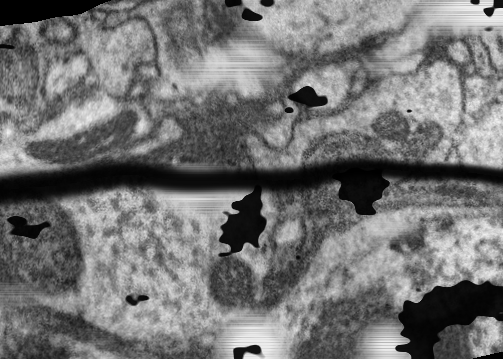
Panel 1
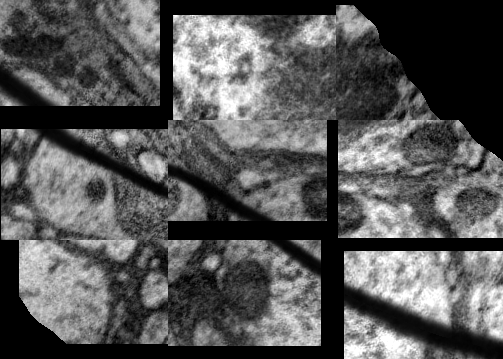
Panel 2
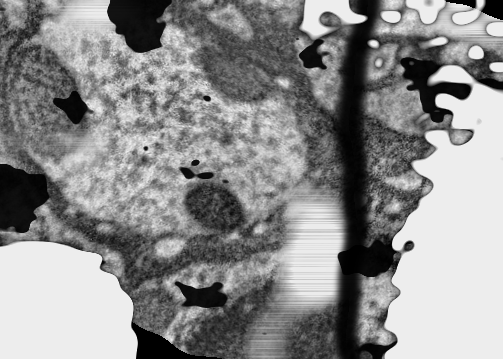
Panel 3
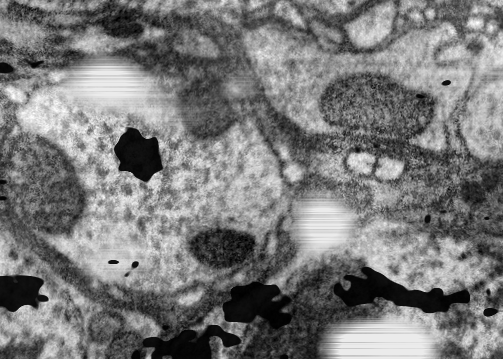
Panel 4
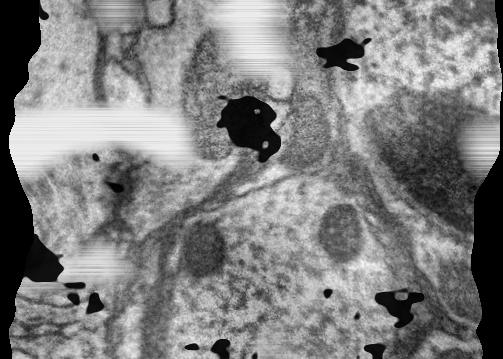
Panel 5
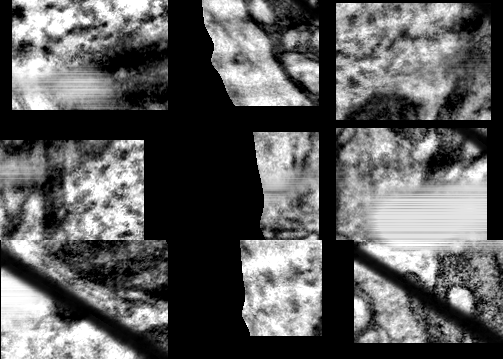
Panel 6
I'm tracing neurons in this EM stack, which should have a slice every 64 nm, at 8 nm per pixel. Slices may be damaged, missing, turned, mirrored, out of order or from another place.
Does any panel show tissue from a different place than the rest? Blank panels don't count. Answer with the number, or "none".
none

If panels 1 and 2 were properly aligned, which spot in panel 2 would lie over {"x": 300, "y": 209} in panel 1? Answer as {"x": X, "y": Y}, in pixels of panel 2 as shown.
{"x": 230, "y": 185}

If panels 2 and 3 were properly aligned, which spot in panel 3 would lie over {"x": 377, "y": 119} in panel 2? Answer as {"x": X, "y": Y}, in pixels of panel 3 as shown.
{"x": 202, "y": 328}

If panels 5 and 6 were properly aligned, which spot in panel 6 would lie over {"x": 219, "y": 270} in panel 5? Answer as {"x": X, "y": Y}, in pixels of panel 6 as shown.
{"x": 108, "y": 155}

